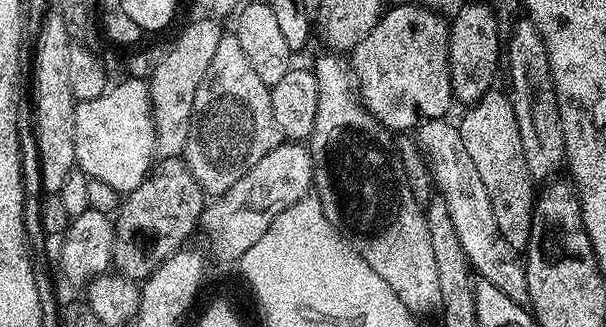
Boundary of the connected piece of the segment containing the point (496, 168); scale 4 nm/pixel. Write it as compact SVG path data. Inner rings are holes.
M498 87L487 89L467 109L470 110L463 115L462 122L458 121L456 125L463 137L465 150L488 191L500 235L514 249L525 250L530 238L536 184L534 185L535 178L524 159L524 147L520 147L520 127L516 127L516 111L509 96L503 90L501 93Z

